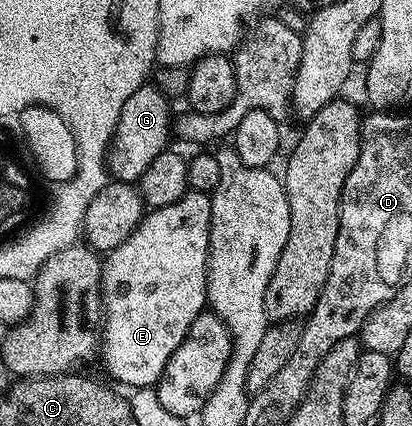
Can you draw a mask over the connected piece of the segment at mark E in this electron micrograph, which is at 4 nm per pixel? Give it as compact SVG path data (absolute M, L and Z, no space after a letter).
M188 189L177 204L148 209L134 232L102 259L103 320L101 358L103 366L130 388L151 388L165 372L173 352L185 340L193 320L207 306L207 257L211 231L211 196Z

